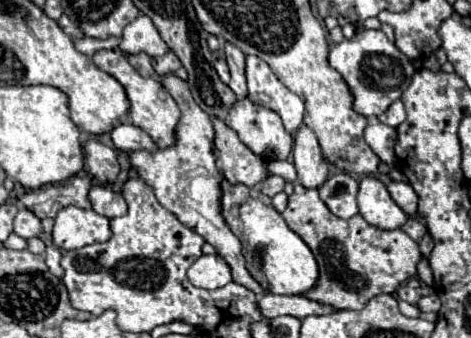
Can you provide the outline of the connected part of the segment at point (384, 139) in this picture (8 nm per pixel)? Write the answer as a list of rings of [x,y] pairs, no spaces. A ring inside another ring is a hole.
[[[370,122],[364,130],[364,140],[368,146],[380,156],[382,162],[394,164],[394,144],[396,144],[396,128],[390,128],[382,122]]]

